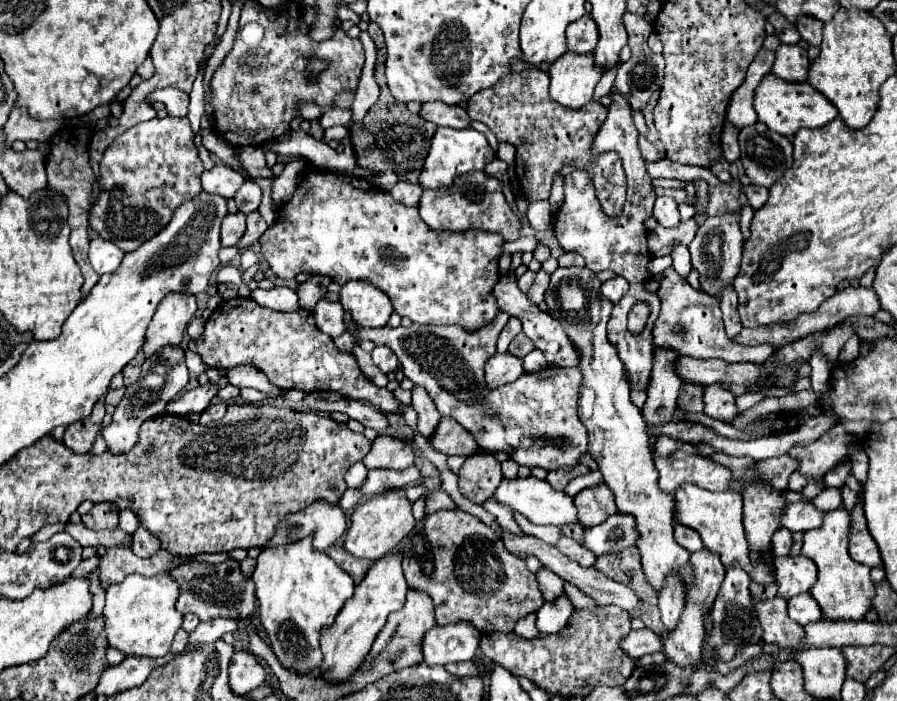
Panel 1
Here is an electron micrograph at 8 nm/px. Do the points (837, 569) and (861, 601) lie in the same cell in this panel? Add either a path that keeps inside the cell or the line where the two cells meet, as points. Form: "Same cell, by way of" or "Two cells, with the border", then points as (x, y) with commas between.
Same cell, by way of (853, 590)

